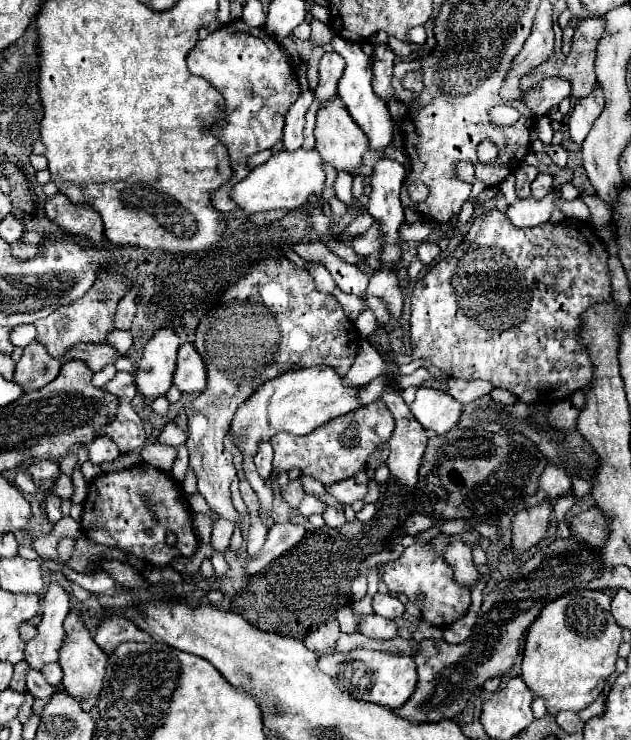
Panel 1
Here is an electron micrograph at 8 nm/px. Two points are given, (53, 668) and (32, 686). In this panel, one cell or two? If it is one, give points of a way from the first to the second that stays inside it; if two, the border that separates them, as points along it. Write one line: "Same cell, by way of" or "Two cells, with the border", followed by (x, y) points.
Two cells, with the border (40, 670), (40, 672), (43, 674), (43, 677), (45, 677), (45, 679), (51, 685), (58, 686)

